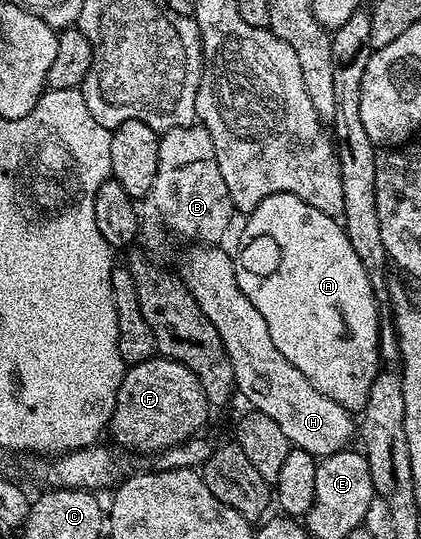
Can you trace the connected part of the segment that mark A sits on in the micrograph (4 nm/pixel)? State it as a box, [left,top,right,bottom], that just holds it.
[233,193,380,411]

